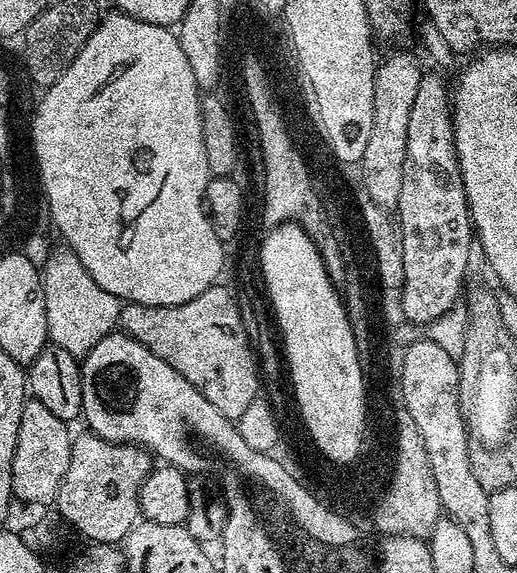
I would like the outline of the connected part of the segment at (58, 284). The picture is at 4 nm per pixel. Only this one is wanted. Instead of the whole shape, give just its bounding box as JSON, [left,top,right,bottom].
[42,244,122,358]

